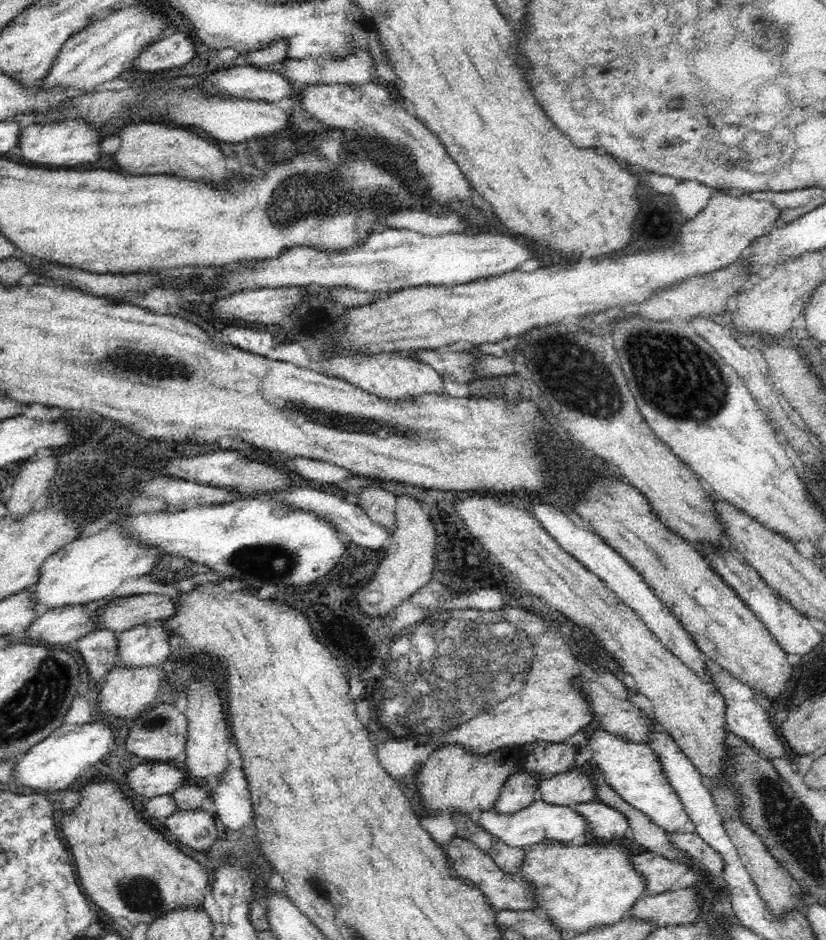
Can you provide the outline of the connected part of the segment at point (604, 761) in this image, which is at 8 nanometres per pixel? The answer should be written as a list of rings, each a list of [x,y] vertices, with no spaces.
[[[594,729],[587,744],[587,757],[598,764],[601,778],[616,794],[628,804],[640,810],[656,824],[669,833],[694,833],[694,823],[688,818],[682,801],[662,773],[656,754],[646,743],[622,740],[604,729]]]

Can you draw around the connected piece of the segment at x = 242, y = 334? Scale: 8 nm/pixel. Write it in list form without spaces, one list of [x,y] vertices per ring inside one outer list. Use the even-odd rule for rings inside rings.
[[[232,324],[225,325],[220,330],[220,338],[222,344],[234,345],[248,352],[259,353],[260,356],[267,356],[275,347],[276,341],[270,332]]]

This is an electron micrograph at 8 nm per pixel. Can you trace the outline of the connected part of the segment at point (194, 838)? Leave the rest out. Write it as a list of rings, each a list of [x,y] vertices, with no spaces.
[[[202,809],[177,810],[164,820],[162,826],[172,842],[184,844],[190,850],[208,850],[216,840],[214,814]]]

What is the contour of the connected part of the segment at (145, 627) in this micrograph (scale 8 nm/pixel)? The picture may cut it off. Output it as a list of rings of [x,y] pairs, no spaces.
[[[164,619],[152,622],[144,622],[132,625],[132,627],[122,632],[118,638],[118,662],[116,665],[127,666],[152,666],[165,663],[170,654],[169,639],[171,628],[164,625]]]

